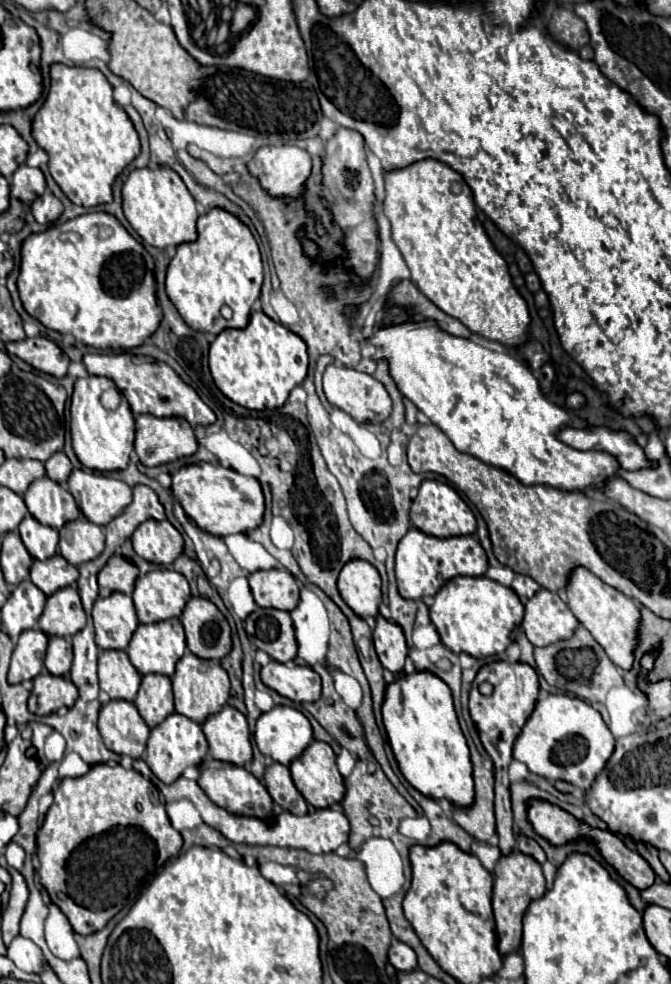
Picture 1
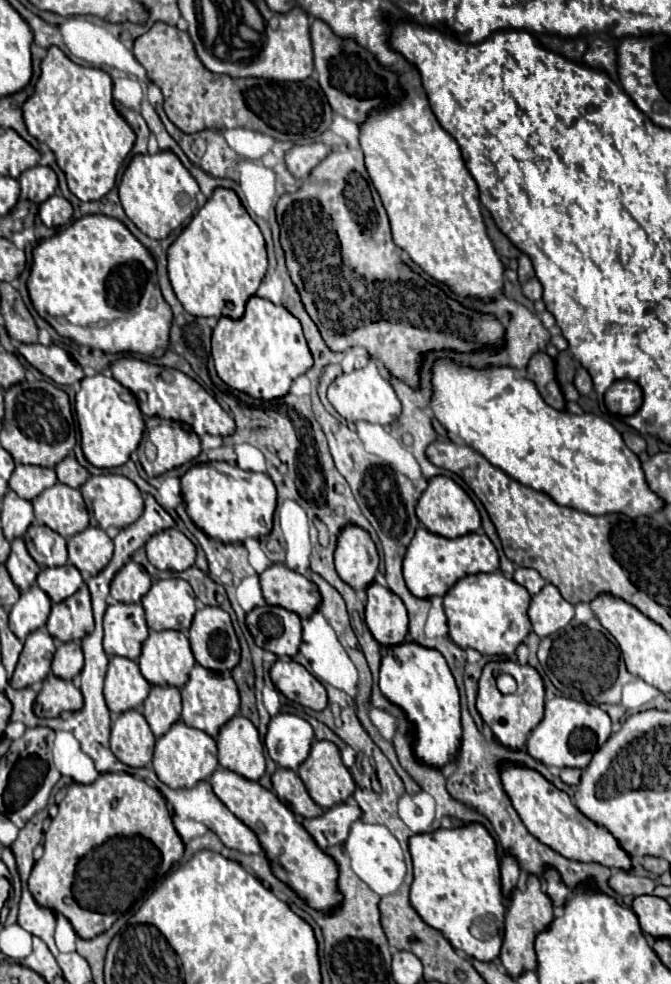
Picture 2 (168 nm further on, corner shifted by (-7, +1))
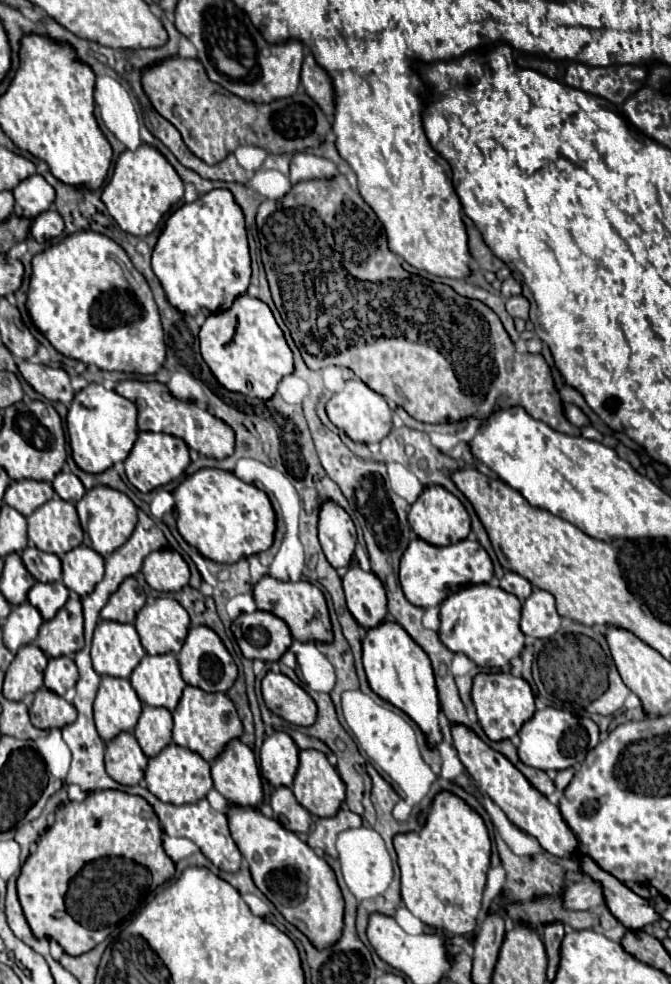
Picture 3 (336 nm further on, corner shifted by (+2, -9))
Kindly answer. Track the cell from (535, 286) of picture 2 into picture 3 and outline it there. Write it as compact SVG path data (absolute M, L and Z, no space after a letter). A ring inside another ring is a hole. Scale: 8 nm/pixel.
M519 294L519 296L511 296L505 300L505 306L507 306L507 312L513 316L513 318L529 318L529 300Z

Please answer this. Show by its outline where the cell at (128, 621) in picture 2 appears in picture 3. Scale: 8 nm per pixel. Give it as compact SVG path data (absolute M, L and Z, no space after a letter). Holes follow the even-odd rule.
M101 620L97 624L91 646L93 668L97 674L129 678L145 654L133 624L111 620Z

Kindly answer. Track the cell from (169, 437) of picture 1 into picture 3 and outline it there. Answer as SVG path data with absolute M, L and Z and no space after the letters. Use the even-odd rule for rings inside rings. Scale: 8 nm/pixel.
M139 432L139 438L131 450L131 454L125 460L125 474L129 482L139 490L139 492L151 492L179 474L189 466L189 448L181 438L175 438L171 434L155 434L155 432Z

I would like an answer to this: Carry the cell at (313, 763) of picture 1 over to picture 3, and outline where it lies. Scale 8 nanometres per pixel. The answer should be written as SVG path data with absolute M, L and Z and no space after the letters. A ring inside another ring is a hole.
M301 750L293 794L311 814L327 818L335 816L345 800L345 784L323 752Z

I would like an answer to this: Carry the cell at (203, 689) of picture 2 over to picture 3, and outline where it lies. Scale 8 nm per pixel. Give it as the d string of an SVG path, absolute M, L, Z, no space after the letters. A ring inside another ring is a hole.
M187 686L183 690L183 696L181 696L177 708L173 710L173 722L175 722L173 742L179 744L179 746L195 750L207 762L211 762L223 750L223 746L229 740L239 738L241 732L243 732L237 710L235 710L233 702L227 698L227 694L223 694L223 692L207 694L199 688L195 688L195 686Z

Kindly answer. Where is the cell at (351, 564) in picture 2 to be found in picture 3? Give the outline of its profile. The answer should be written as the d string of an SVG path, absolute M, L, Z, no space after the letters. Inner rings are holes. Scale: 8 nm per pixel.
M325 502L319 514L319 542L331 566L347 568L355 556L357 532L349 514L335 502Z

